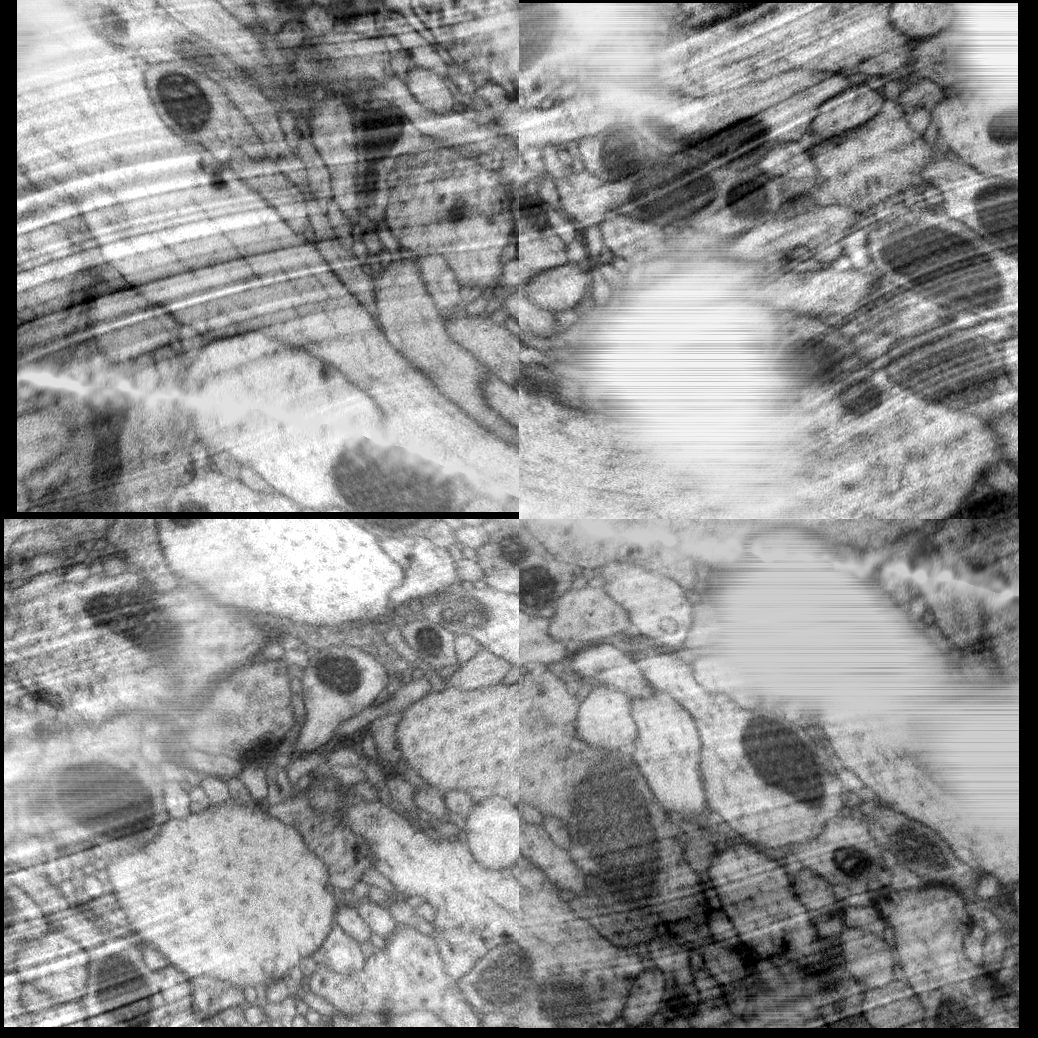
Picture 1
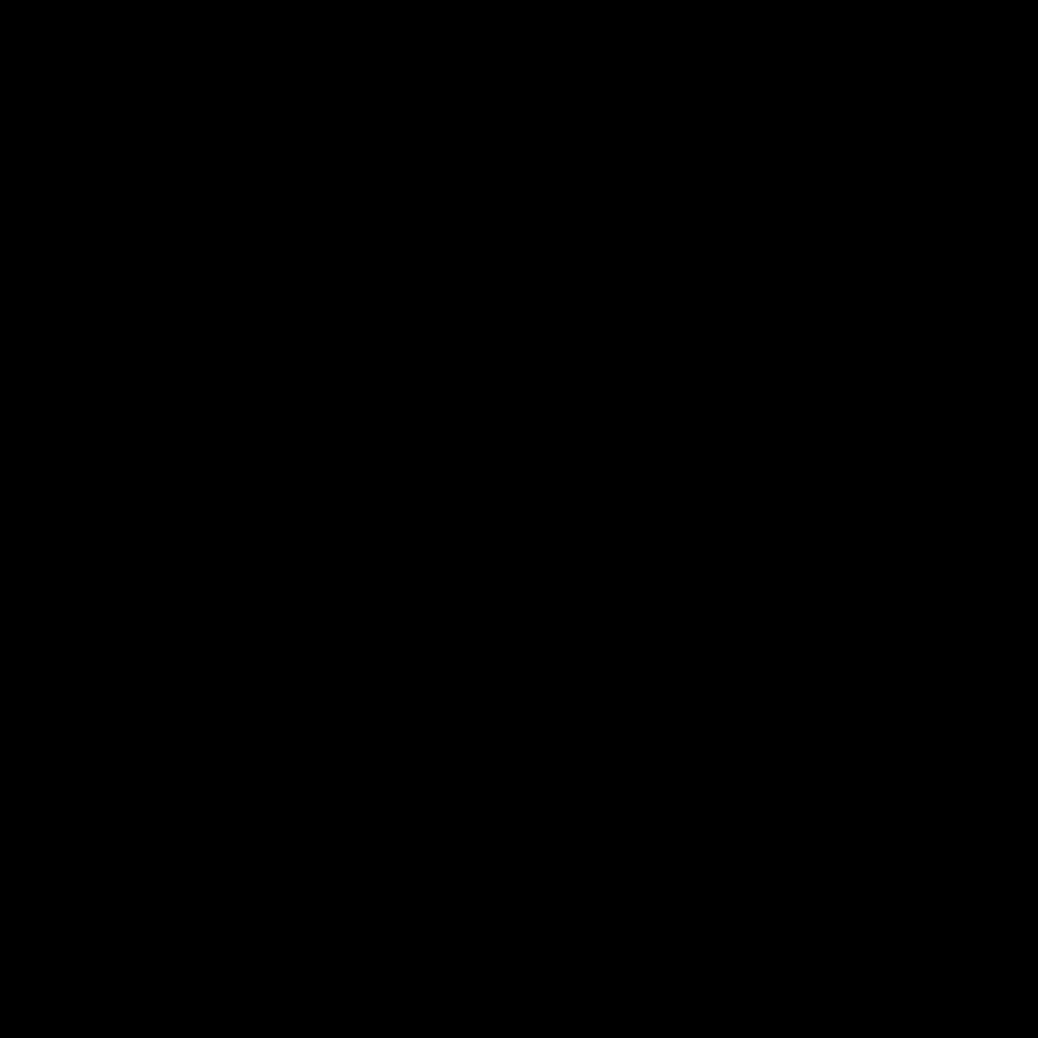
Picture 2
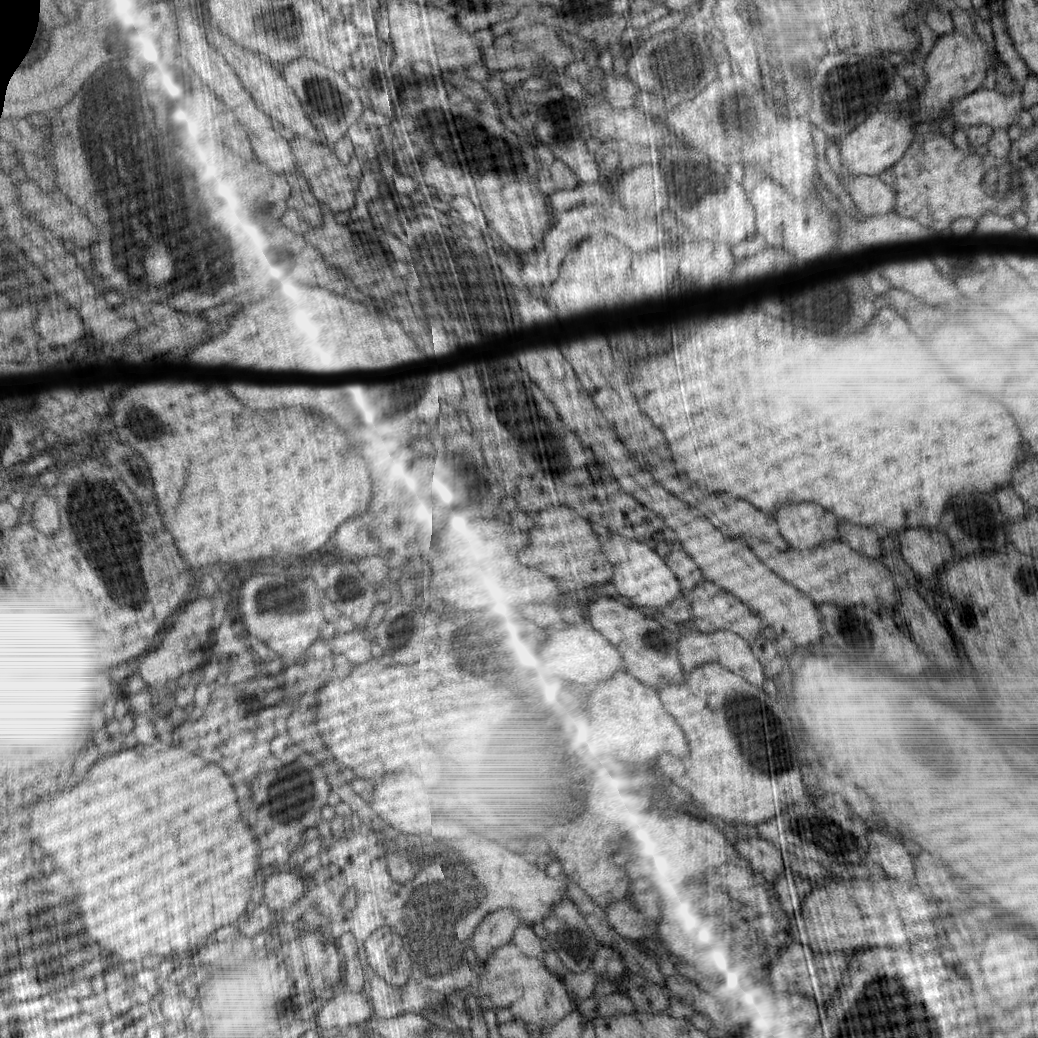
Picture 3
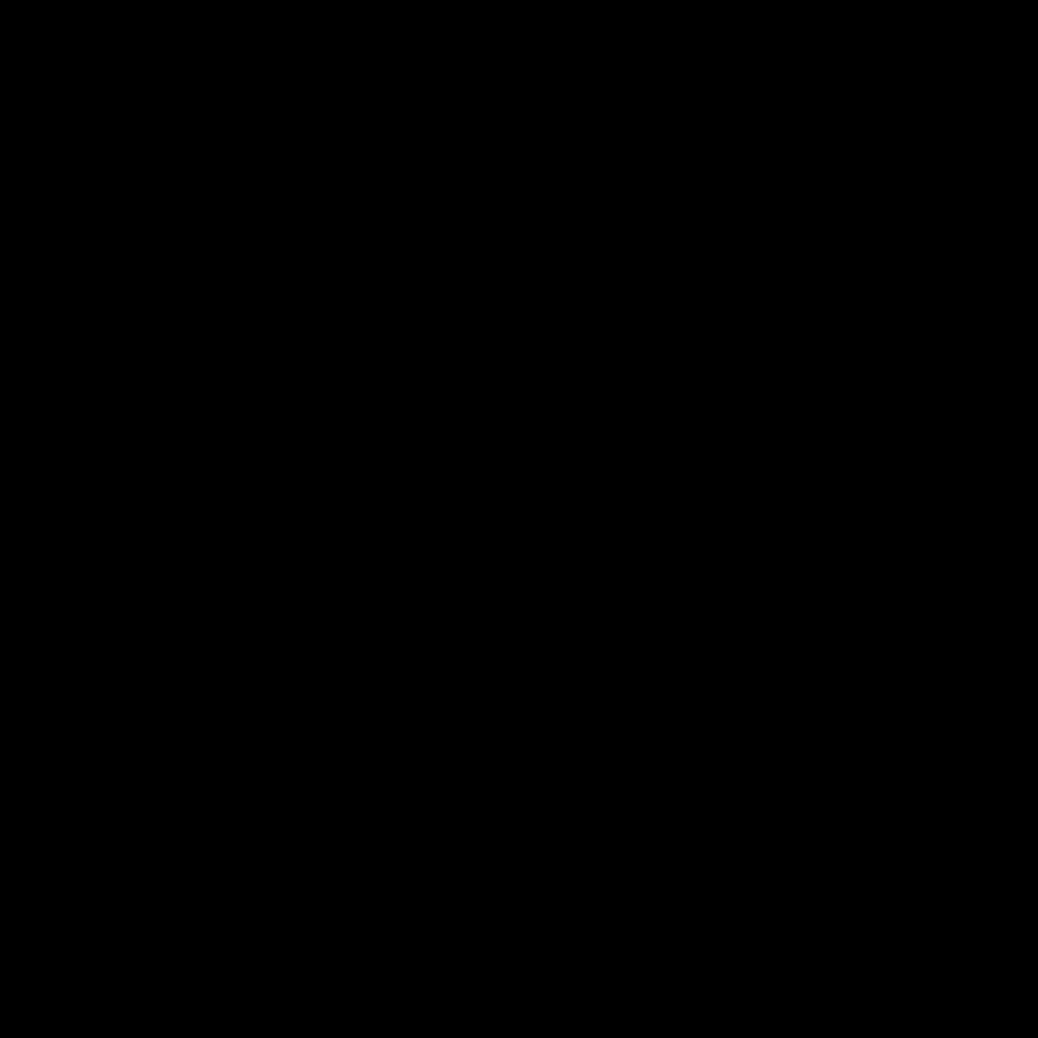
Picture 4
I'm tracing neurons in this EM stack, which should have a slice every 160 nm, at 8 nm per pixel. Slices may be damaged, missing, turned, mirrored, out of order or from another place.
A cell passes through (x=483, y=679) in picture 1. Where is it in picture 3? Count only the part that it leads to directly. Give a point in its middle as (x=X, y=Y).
(x=358, y=649)

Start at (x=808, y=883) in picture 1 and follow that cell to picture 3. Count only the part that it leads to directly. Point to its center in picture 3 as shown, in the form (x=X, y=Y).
(x=765, y=859)

